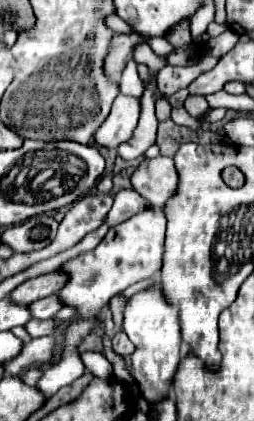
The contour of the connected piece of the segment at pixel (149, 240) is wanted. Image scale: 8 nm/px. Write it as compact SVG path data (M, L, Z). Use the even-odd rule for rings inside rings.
M143 210L135 214L131 220L111 228L107 236L99 242L95 250L81 252L81 256L75 256L67 260L59 272L67 276L67 282L57 292L57 296L63 300L65 306L71 306L77 310L75 320L65 328L63 332L63 344L61 354L57 360L53 360L53 366L49 366L43 376L37 382L37 390L45 394L45 398L51 398L59 388L73 384L79 376L83 376L85 366L79 358L79 344L87 334L91 334L95 328L101 328L103 322L99 320L99 312L103 306L109 304L113 294L123 292L127 286L151 278L161 270L161 258L163 258L163 240L165 240L165 216L161 210Z

